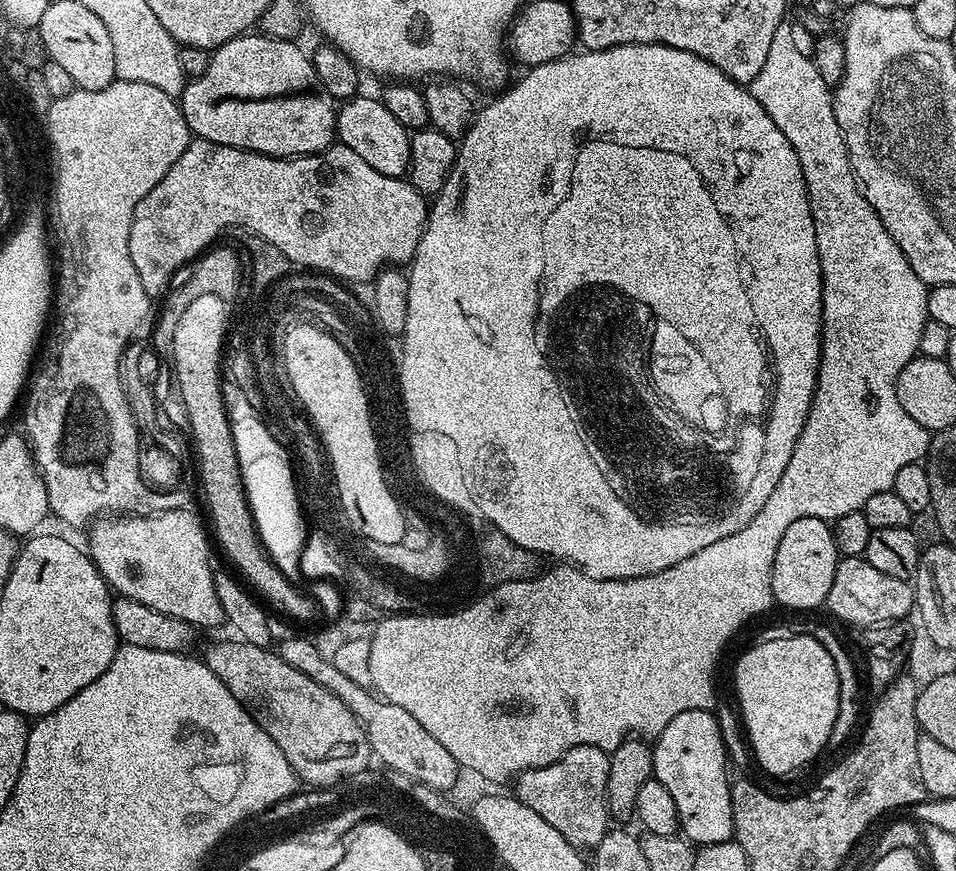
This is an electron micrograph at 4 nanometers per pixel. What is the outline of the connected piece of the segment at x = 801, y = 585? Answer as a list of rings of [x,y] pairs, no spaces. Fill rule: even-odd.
[[[798,518],[798,522],[790,522],[782,534],[782,542],[778,542],[778,554],[774,554],[772,567],[772,599],[777,605],[785,604],[788,608],[816,608],[825,603],[830,594],[830,582],[834,582],[834,570],[838,553],[834,546],[832,529],[829,521],[810,518]]]

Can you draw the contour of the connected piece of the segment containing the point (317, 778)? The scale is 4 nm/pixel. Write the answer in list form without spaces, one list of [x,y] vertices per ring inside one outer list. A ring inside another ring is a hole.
[[[239,638],[231,639],[224,640],[221,644],[210,645],[202,653],[202,659],[210,671],[222,682],[222,686],[226,686],[226,690],[230,690],[234,698],[238,698],[241,706],[260,722],[266,734],[274,738],[278,750],[286,754],[286,762],[290,762],[297,777],[303,783],[304,780],[308,783],[305,785],[324,790],[332,786],[328,784],[336,784],[339,780],[346,779],[347,776],[358,775],[367,766],[368,760],[373,759],[373,755],[368,735],[365,734],[364,727],[354,713],[330,690],[314,682],[314,678],[306,678],[302,670],[294,670],[290,662],[280,657],[279,651],[254,646]]]

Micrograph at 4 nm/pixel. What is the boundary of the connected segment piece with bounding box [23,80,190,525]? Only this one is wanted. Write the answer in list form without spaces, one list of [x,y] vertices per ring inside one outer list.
[[[116,80],[102,90],[77,90],[66,94],[66,98],[53,100],[50,110],[46,114],[46,140],[52,143],[51,155],[54,157],[54,200],[56,196],[56,232],[60,235],[60,264],[58,260],[58,287],[54,292],[54,316],[56,320],[56,353],[52,360],[44,364],[40,373],[33,375],[30,380],[32,393],[28,396],[28,409],[24,412],[24,428],[26,439],[32,450],[32,457],[36,460],[36,467],[40,469],[46,490],[49,494],[50,512],[68,524],[87,525],[93,518],[101,514],[155,514],[157,512],[172,512],[181,507],[182,500],[176,494],[156,492],[146,486],[146,482],[139,474],[139,450],[142,447],[141,433],[136,433],[137,417],[133,413],[130,396],[124,393],[124,384],[120,381],[120,359],[126,356],[124,347],[128,339],[143,325],[149,323],[144,315],[153,305],[153,297],[142,290],[142,278],[138,278],[138,270],[134,270],[134,262],[130,262],[130,224],[134,218],[134,210],[162,178],[166,178],[166,170],[178,162],[182,150],[190,142],[190,129],[179,103],[173,97],[166,95],[158,86],[150,86],[142,82]]]

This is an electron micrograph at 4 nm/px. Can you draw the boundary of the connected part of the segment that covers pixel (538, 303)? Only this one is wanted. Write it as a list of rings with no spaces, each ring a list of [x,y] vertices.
[[[623,44],[623,45],[622,45],[622,46],[614,46],[614,47],[613,47],[613,48],[607,48],[607,49],[606,49],[606,50],[602,50],[602,51],[601,51],[601,52],[589,52],[589,51],[587,51],[587,50],[584,50],[584,51],[581,51],[581,53],[582,53],[582,54],[581,54],[581,56],[576,56],[576,55],[577,55],[577,54],[569,54],[569,55],[567,55],[567,56],[563,56],[563,57],[562,57],[562,59],[560,59],[560,60],[555,60],[555,61],[554,61],[554,62],[546,62],[546,63],[545,63],[545,64],[538,64],[538,65],[535,65],[535,66],[532,66],[532,67],[529,67],[529,68],[528,68],[528,69],[527,69],[527,71],[525,71],[525,72],[528,72],[528,73],[526,73],[526,74],[525,74],[525,76],[524,76],[524,77],[522,77],[522,78],[521,78],[521,80],[520,80],[520,81],[518,81],[518,82],[517,82],[517,84],[516,84],[516,85],[514,85],[514,84],[515,84],[515,83],[513,83],[513,84],[512,84],[512,85],[511,85],[511,86],[508,86],[508,87],[505,87],[505,88],[504,88],[504,89],[503,89],[503,91],[501,91],[501,92],[500,92],[500,93],[499,93],[499,95],[497,95],[497,96],[500,96],[500,95],[501,95],[501,96],[500,96],[500,97],[498,97],[498,98],[497,98],[497,100],[492,100],[492,101],[490,101],[490,102],[489,102],[489,104],[488,104],[488,105],[486,105],[486,106],[485,106],[485,108],[484,108],[484,109],[482,109],[482,110],[481,110],[481,112],[480,112],[480,109],[479,109],[479,111],[477,111],[477,112],[476,112],[476,113],[475,113],[475,116],[474,116],[474,119],[473,119],[473,122],[472,122],[472,124],[471,124],[471,126],[470,126],[470,127],[468,127],[468,130],[467,130],[467,132],[465,132],[465,133],[464,133],[464,135],[463,135],[463,137],[462,137],[462,139],[461,139],[461,140],[460,140],[460,141],[459,141],[459,144],[458,144],[458,147],[457,147],[457,149],[456,149],[456,161],[455,161],[455,162],[454,162],[454,166],[453,166],[453,167],[452,167],[452,169],[451,169],[451,170],[450,170],[450,174],[449,174],[449,175],[448,175],[448,177],[447,177],[447,178],[446,178],[446,186],[442,186],[442,190],[441,190],[441,191],[440,191],[440,192],[439,192],[439,193],[438,193],[438,195],[436,195],[436,197],[434,197],[434,199],[433,199],[433,200],[432,200],[432,201],[431,201],[431,204],[430,204],[430,211],[429,211],[429,214],[428,214],[428,223],[427,223],[427,224],[425,224],[425,225],[424,225],[424,233],[423,233],[423,234],[422,234],[422,238],[421,238],[421,239],[420,239],[420,245],[419,245],[419,246],[418,246],[418,250],[417,250],[417,251],[416,251],[416,255],[415,255],[415,256],[413,256],[413,257],[412,257],[412,259],[411,259],[411,261],[410,261],[410,269],[411,269],[411,268],[412,268],[412,272],[411,272],[411,271],[410,271],[410,275],[409,275],[409,276],[408,276],[408,303],[409,303],[409,304],[410,304],[410,307],[411,307],[411,319],[410,319],[410,320],[409,320],[409,321],[408,321],[408,347],[407,347],[407,355],[406,355],[406,357],[405,357],[405,363],[406,363],[406,365],[408,365],[408,371],[407,371],[407,372],[405,372],[405,374],[404,374],[404,380],[405,380],[405,381],[406,381],[406,385],[405,385],[405,387],[404,387],[404,392],[406,392],[406,393],[407,393],[407,398],[409,398],[409,400],[411,400],[411,404],[410,404],[410,405],[409,405],[409,406],[408,406],[408,412],[412,412],[412,420],[416,420],[416,424],[428,424],[428,428],[440,428],[440,432],[448,432],[448,436],[452,436],[452,440],[456,440],[456,444],[460,444],[460,456],[464,456],[464,468],[468,468],[468,480],[472,480],[472,486],[474,486],[474,484],[478,484],[478,486],[480,486],[480,484],[484,484],[484,496],[480,496],[480,492],[476,492],[476,500],[480,500],[480,506],[479,506],[479,507],[478,507],[478,508],[477,508],[477,509],[476,509],[476,511],[477,511],[477,513],[479,513],[479,515],[480,515],[480,516],[481,516],[481,517],[484,517],[484,516],[485,516],[485,518],[486,518],[486,519],[488,519],[488,521],[487,521],[487,523],[488,523],[488,524],[489,524],[489,525],[491,525],[491,527],[493,527],[493,528],[497,528],[497,529],[498,529],[498,530],[502,530],[502,534],[506,534],[506,538],[510,538],[510,539],[511,539],[511,540],[513,540],[513,541],[514,541],[514,542],[518,542],[518,546],[526,546],[526,550],[534,550],[534,551],[535,551],[535,552],[538,552],[538,553],[540,553],[540,555],[541,555],[541,557],[544,557],[544,558],[549,558],[549,557],[548,557],[548,556],[557,556],[557,558],[558,558],[558,559],[557,559],[557,561],[560,561],[560,562],[567,562],[567,563],[569,563],[569,564],[571,564],[571,565],[573,565],[573,566],[575,566],[575,567],[578,567],[578,568],[580,568],[580,569],[581,569],[581,570],[582,570],[582,571],[584,571],[584,572],[585,572],[585,573],[586,573],[586,574],[590,574],[590,575],[591,575],[591,576],[593,576],[593,577],[594,577],[594,578],[598,578],[598,579],[599,579],[599,580],[629,580],[629,579],[630,579],[630,578],[638,578],[638,577],[639,577],[639,576],[649,576],[649,575],[650,575],[650,574],[654,574],[654,573],[655,573],[655,572],[661,572],[661,571],[662,571],[662,570],[666,570],[666,569],[667,569],[667,568],[669,568],[669,567],[670,567],[670,566],[674,566],[674,565],[675,565],[675,564],[677,564],[677,563],[678,563],[678,562],[682,562],[682,561],[683,561],[683,560],[685,560],[685,559],[686,559],[686,558],[690,558],[690,554],[698,554],[698,550],[706,550],[706,546],[710,546],[710,545],[713,545],[713,544],[714,544],[714,542],[718,542],[718,541],[719,541],[719,540],[721,540],[721,539],[722,539],[722,538],[730,538],[730,534],[734,534],[734,533],[737,533],[737,532],[738,532],[738,530],[742,530],[742,529],[743,529],[743,528],[744,528],[744,527],[746,527],[746,525],[748,525],[748,523],[750,523],[750,521],[751,521],[751,520],[752,520],[752,519],[753,519],[753,518],[754,518],[754,513],[756,513],[756,509],[757,509],[757,508],[759,508],[759,507],[760,507],[760,504],[763,504],[763,502],[764,502],[764,501],[765,501],[765,497],[766,497],[766,496],[768,496],[768,492],[772,492],[772,485],[774,485],[774,484],[775,484],[775,482],[776,482],[776,479],[778,479],[778,478],[779,478],[779,476],[780,476],[780,473],[781,473],[781,468],[784,468],[784,463],[786,463],[786,462],[787,462],[787,461],[789,461],[789,457],[790,457],[790,454],[791,454],[791,453],[792,453],[792,450],[791,450],[791,446],[792,446],[792,441],[795,441],[795,436],[796,436],[796,434],[797,434],[797,433],[799,433],[799,432],[800,432],[800,428],[801,428],[801,426],[803,426],[803,423],[804,423],[804,421],[805,421],[805,419],[806,419],[806,410],[807,410],[807,408],[808,408],[808,402],[809,402],[809,400],[811,400],[811,395],[812,395],[812,393],[813,393],[813,392],[814,392],[814,378],[818,378],[818,370],[819,370],[819,369],[820,369],[820,341],[821,341],[821,339],[822,339],[822,274],[821,274],[821,273],[820,273],[820,259],[819,259],[819,258],[818,258],[818,246],[817,246],[817,245],[816,245],[816,235],[815,235],[815,234],[814,234],[814,218],[813,218],[813,217],[812,217],[812,211],[811,211],[811,210],[810,210],[810,202],[809,202],[809,201],[808,201],[808,191],[807,191],[807,190],[806,190],[806,182],[805,182],[805,181],[804,181],[804,175],[803,175],[803,174],[802,174],[802,166],[801,166],[801,165],[800,165],[800,163],[799,163],[799,162],[798,162],[798,154],[794,154],[794,146],[790,146],[790,142],[786,142],[786,134],[782,134],[782,130],[778,130],[778,126],[774,126],[774,118],[770,118],[770,114],[766,114],[766,110],[762,110],[762,106],[761,106],[761,105],[760,105],[760,103],[759,103],[759,102],[758,102],[758,98],[754,98],[754,97],[753,97],[753,96],[752,96],[752,94],[751,94],[751,91],[749,91],[749,89],[748,89],[748,88],[747,88],[747,87],[745,87],[745,85],[743,85],[743,84],[737,84],[737,83],[736,83],[736,81],[734,81],[734,80],[731,80],[731,79],[730,79],[730,77],[729,77],[729,76],[727,76],[727,75],[726,75],[726,74],[722,74],[722,70],[718,70],[718,69],[717,69],[717,68],[716,68],[716,67],[714,67],[714,65],[712,65],[712,64],[711,64],[711,63],[710,63],[710,62],[706,62],[706,61],[705,61],[705,60],[703,60],[703,59],[702,59],[702,58],[698,58],[698,57],[697,57],[697,56],[695,56],[695,55],[694,55],[694,54],[690,54],[690,53],[689,53],[689,52],[687,52],[687,51],[686,51],[686,50],[678,50],[678,49],[677,49],[677,48],[668,48],[668,47],[667,47],[667,46],[666,46],[666,45],[664,45],[664,44]]]

